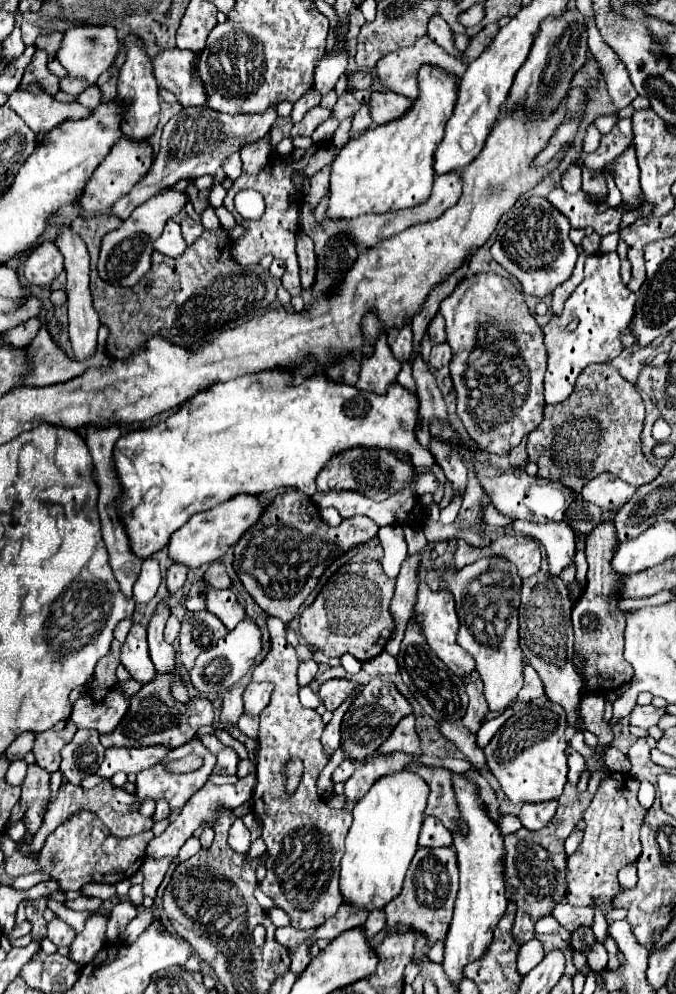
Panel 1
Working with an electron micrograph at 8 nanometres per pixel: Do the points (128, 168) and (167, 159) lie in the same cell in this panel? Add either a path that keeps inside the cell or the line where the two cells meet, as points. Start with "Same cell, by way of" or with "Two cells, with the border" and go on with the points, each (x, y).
Two cells, with the border (109, 211), (113, 203), (116, 203), (122, 196), (127, 195), (145, 177), (154, 160)

